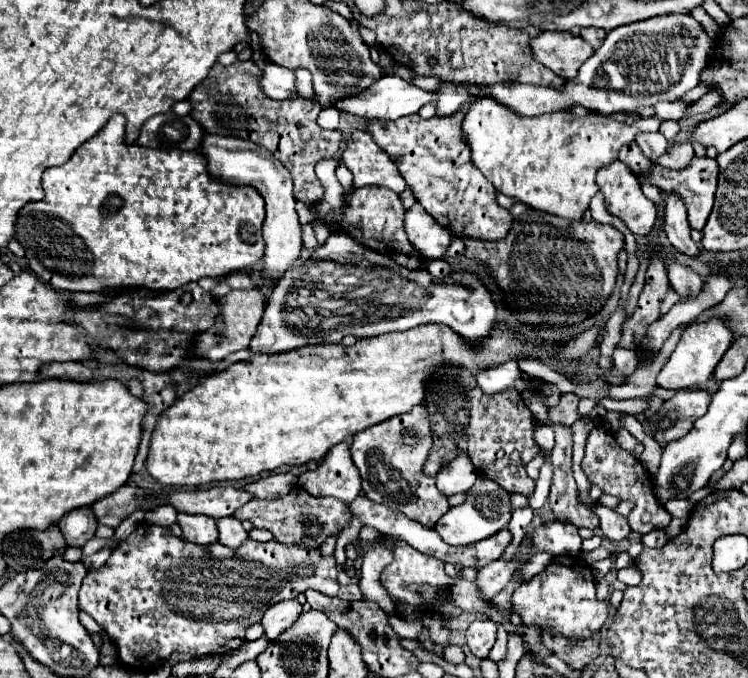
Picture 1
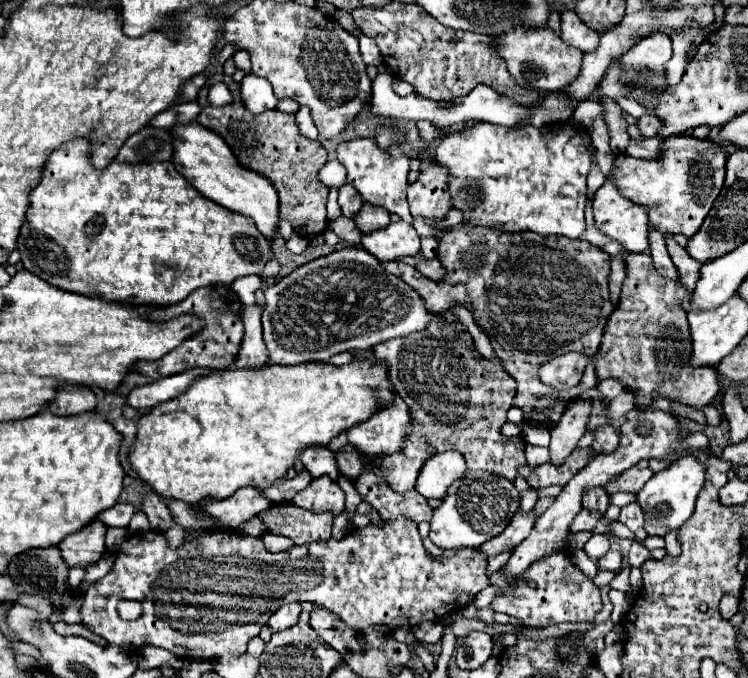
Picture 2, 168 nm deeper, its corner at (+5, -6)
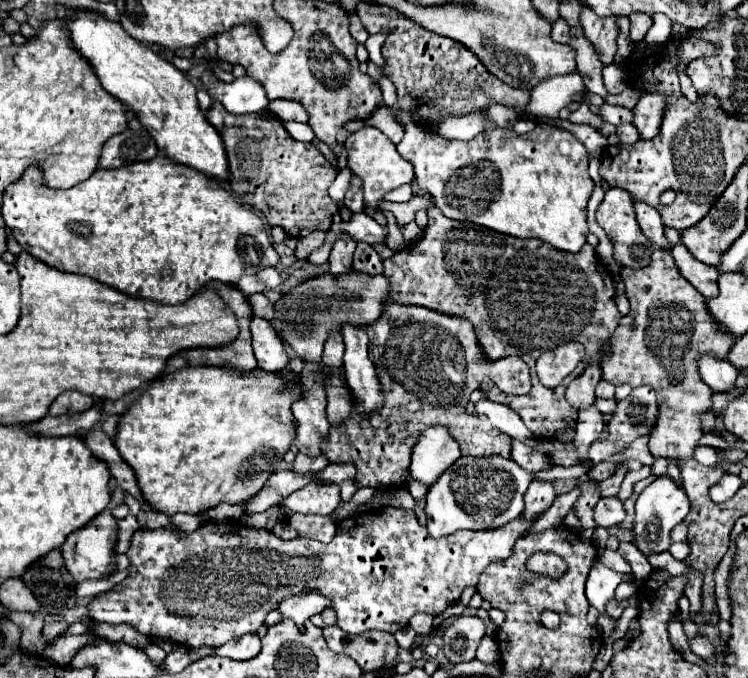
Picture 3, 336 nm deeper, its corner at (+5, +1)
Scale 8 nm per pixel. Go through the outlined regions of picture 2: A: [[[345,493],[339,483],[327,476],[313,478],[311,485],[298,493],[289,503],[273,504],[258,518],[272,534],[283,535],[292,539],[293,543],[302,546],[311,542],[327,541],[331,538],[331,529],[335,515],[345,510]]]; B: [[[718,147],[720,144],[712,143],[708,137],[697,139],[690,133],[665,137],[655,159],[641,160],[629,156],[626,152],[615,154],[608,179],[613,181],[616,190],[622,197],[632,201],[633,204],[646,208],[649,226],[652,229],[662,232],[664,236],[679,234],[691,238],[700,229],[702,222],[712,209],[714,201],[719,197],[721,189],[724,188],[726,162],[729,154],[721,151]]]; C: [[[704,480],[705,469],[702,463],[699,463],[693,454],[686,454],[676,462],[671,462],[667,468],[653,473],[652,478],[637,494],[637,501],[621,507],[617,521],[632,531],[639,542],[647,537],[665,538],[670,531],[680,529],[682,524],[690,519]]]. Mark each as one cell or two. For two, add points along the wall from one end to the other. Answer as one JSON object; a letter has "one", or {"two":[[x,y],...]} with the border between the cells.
{"A":{"two":[[289,501],[299,508],[305,508],[318,513],[328,511],[334,515]]},"B":"one","C":{"two":[[637,501],[643,514],[643,531],[647,536]]}}

